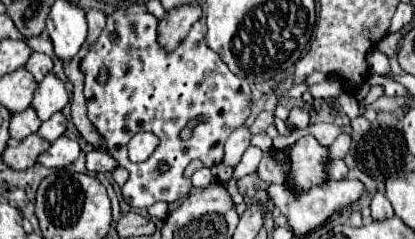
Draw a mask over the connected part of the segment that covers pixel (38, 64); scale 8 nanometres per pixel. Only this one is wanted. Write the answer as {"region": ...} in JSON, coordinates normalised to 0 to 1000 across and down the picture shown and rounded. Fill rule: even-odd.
{"region":[[[80,218],[80,226],[70,234],[70,251],[60,259],[60,285],[84,318],[84,335],[89,335],[89,343],[99,343],[99,326],[108,326],[108,310],[118,310],[118,301],[123,301],[128,259],[123,259],[123,243],[118,243],[113,226]]]}

